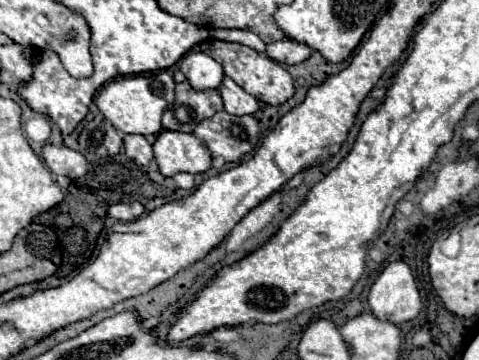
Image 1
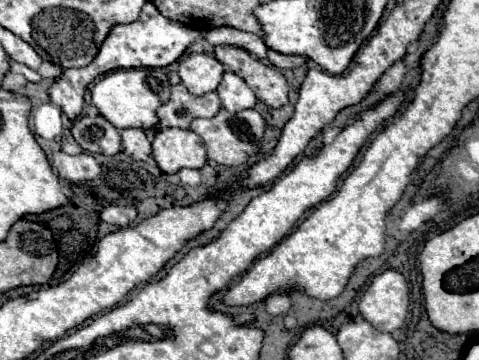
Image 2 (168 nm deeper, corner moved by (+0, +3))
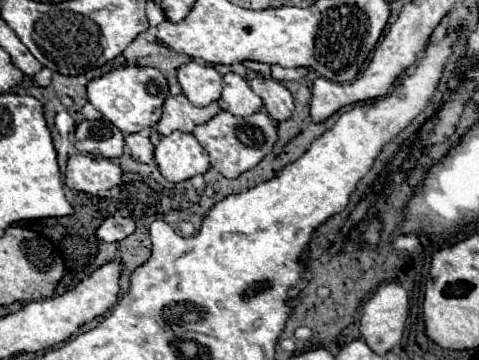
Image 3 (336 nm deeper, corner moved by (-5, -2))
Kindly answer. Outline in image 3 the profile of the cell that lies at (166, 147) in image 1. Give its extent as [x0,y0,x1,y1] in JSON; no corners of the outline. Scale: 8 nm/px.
[155,131,209,183]

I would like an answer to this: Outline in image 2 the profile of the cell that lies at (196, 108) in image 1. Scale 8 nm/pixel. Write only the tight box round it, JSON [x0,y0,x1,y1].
[158,84,220,128]

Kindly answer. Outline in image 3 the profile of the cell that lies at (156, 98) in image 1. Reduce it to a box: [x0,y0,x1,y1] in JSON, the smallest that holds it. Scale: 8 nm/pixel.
[87,63,169,133]

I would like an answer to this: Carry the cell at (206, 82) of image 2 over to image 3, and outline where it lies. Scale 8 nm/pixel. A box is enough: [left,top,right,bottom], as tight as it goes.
[177,61,221,107]

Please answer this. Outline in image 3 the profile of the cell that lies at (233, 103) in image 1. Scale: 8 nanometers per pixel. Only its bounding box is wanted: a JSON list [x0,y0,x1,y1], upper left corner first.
[221,73,263,117]

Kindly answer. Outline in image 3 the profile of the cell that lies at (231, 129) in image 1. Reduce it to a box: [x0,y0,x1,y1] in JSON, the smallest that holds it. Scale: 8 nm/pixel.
[193,111,277,179]

